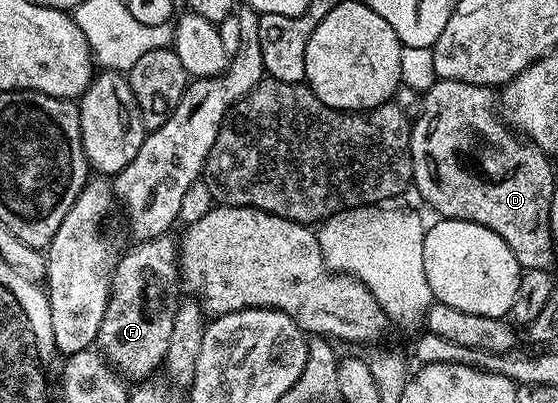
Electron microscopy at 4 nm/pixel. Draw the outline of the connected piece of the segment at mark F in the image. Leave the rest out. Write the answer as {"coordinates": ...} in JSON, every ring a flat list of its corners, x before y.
{"coordinates":[[170,238,148,239,138,244,136,251,131,251,109,275,109,294,105,305,105,317,101,317,101,329,95,338,97,350,106,360,107,366,114,369,124,380,147,379,163,366,165,349,169,349,169,333,173,333,173,318,163,311,155,311,151,299,163,295,163,270,173,263,173,243]]}

